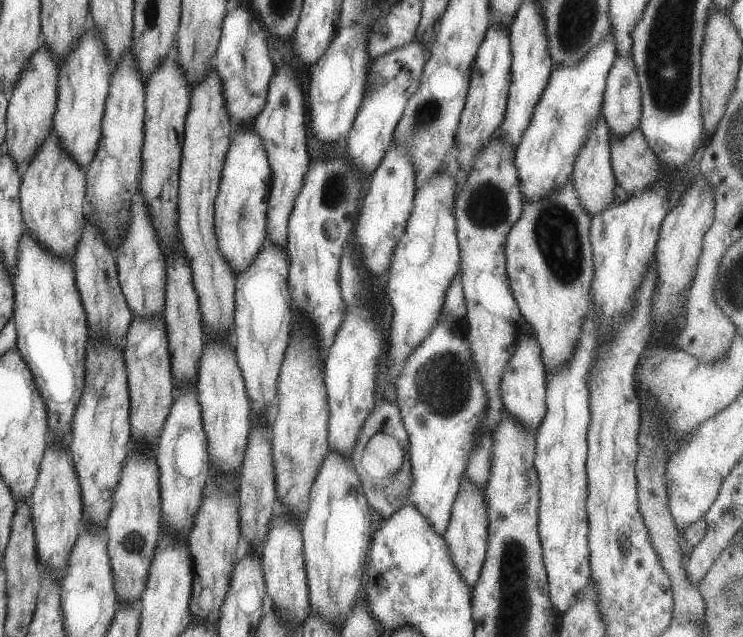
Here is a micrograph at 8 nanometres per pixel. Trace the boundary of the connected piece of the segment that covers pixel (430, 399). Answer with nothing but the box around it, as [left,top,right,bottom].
[395,314,486,536]

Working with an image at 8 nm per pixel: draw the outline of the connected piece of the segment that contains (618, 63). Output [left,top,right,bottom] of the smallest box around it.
[601,55,640,139]

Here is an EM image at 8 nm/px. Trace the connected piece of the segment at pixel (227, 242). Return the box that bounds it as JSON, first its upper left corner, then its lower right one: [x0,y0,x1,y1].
[214,122,270,274]

